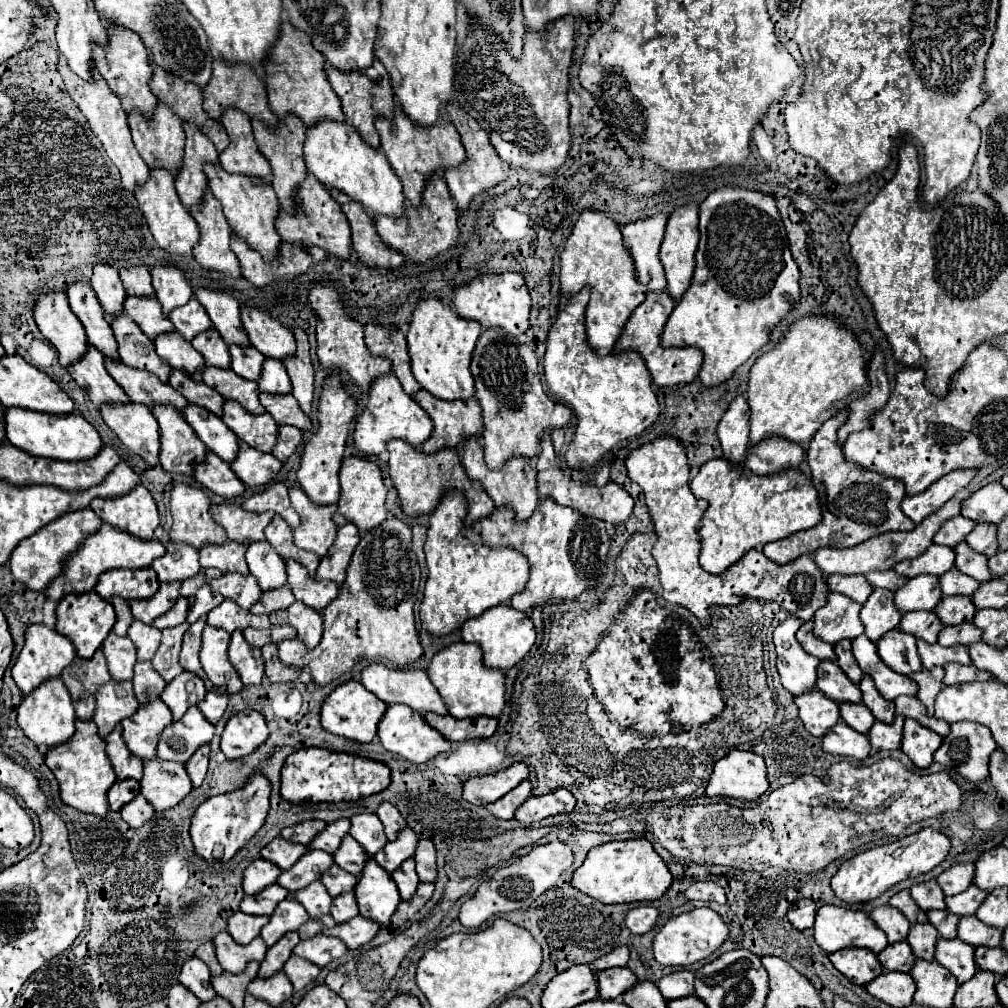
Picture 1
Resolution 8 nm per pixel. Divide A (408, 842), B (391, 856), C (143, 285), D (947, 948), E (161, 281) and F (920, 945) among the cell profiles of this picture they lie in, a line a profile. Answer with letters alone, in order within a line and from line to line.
A B
C
D
E
F

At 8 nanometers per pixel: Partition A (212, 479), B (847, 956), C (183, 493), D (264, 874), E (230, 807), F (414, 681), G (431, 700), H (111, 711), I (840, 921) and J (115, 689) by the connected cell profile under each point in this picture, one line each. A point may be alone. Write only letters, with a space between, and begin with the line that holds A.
A
B
C
D
E
F G
H J
I

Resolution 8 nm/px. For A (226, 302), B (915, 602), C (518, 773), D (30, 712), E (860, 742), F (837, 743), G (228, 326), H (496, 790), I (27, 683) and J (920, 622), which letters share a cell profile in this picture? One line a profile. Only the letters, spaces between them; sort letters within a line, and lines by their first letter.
A G
B
C H
D
E F
I
J

